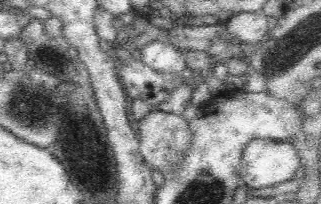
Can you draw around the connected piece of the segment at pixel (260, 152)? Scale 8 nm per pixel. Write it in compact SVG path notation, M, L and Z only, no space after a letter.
M257 138L245 146L239 176L249 188L267 188L297 178L301 168L299 152L291 142Z

